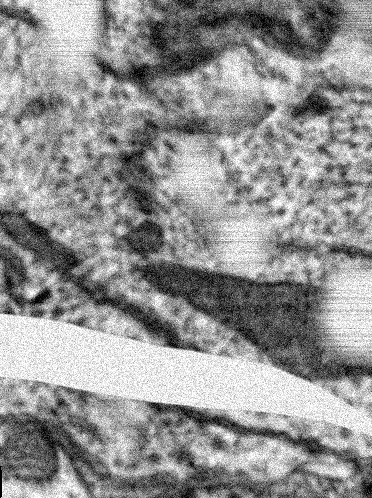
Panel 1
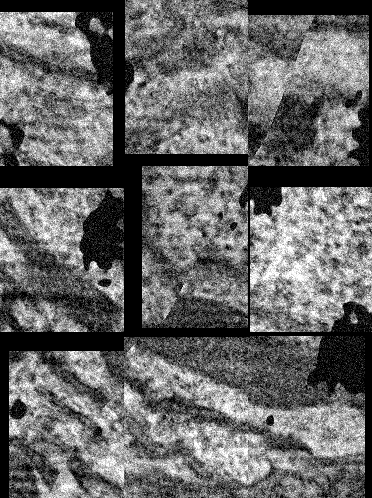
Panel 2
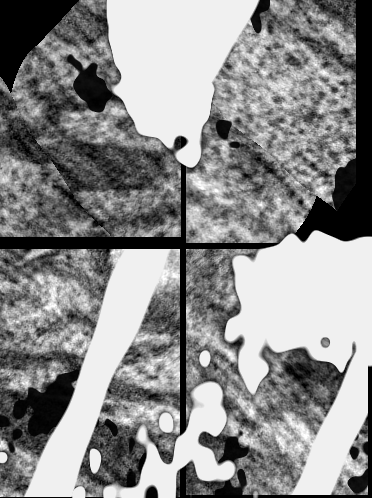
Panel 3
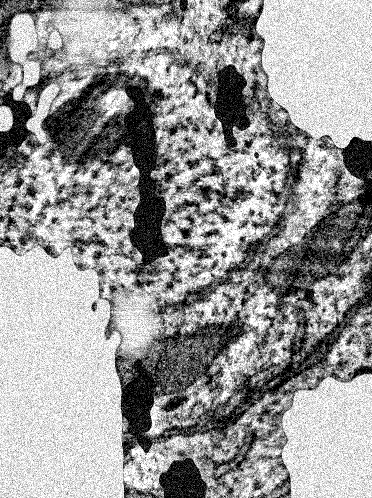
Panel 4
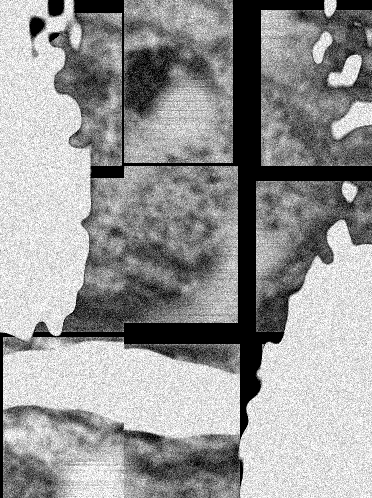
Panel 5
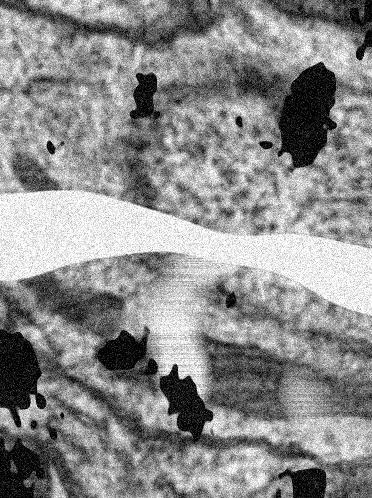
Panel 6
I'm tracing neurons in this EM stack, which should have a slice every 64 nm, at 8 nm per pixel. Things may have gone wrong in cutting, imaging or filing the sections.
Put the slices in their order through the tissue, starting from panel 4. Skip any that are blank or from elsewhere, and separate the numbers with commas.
4, 5, 3, 2, 6, 1

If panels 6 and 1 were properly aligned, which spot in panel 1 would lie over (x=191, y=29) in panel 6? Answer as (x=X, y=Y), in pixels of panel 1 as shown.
(x=166, y=69)

